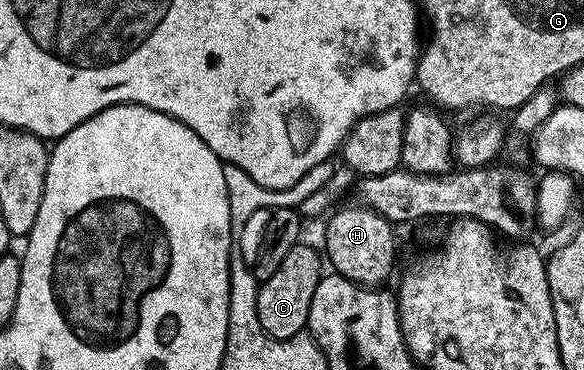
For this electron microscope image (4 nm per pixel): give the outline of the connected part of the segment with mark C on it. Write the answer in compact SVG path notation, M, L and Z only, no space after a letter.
M299 242L296 246L292 246L292 250L288 250L288 254L284 254L284 258L273 269L274 272L265 281L261 281L258 290L258 317L260 318L260 326L277 340L287 340L296 335L297 332L303 331L310 323L310 307L312 306L312 294L316 294L316 286L321 282L324 275L324 260L314 248L309 248L306 242Z

